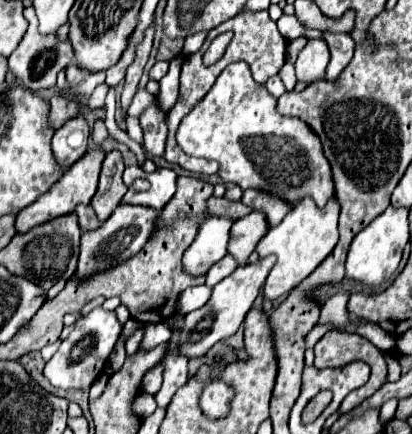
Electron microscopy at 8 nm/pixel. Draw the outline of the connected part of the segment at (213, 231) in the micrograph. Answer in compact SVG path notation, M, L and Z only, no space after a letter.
M210 215L202 223L194 243L190 245L190 249L184 255L186 273L206 275L208 269L228 253L226 247L228 247L232 223L234 223L234 219L216 217L216 215Z

